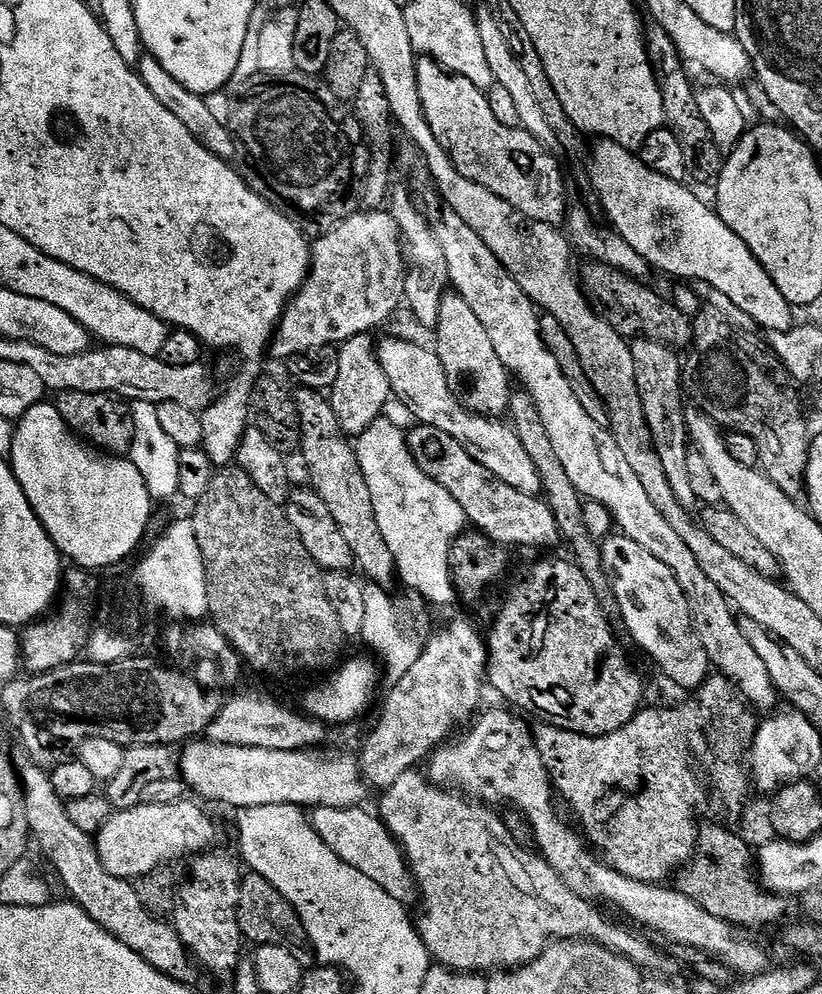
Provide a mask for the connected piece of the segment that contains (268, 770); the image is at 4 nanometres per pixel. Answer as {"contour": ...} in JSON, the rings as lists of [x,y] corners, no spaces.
{"contour":[[[207,738],[185,743],[182,751],[178,756],[179,775],[191,791],[193,788],[201,796],[201,801],[217,800],[234,810],[282,804],[298,804],[305,810],[354,808],[365,803],[366,781],[355,755],[327,756],[320,752],[324,750],[259,749],[218,744]]]}

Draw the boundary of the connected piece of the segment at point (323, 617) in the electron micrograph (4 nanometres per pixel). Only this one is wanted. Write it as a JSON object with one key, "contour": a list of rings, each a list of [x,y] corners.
{"contour":[[[239,466],[221,467],[213,475],[209,488],[202,494],[200,500],[195,501],[194,508],[196,508],[196,513],[191,513],[190,519],[194,526],[194,534],[198,538],[198,550],[202,550],[202,562],[206,570],[208,616],[216,629],[226,637],[241,661],[247,667],[249,664],[254,671],[261,672],[264,676],[300,676],[303,672],[325,671],[324,673],[327,673],[329,670],[335,669],[345,655],[343,652],[346,637],[342,625],[338,622],[338,614],[334,614],[334,606],[330,606],[330,598],[326,598],[326,586],[324,585],[326,572],[320,568],[317,562],[314,562],[314,558],[303,546],[302,538],[295,532],[295,527],[291,525],[285,515],[285,509],[281,505],[270,502],[269,498],[266,498],[262,490]]]}

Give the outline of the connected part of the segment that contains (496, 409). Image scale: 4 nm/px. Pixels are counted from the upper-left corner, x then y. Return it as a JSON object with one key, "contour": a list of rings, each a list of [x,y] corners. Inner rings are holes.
{"contour":[[[457,292],[445,293],[440,303],[440,317],[434,325],[436,332],[436,357],[446,370],[446,382],[450,382],[450,390],[454,398],[477,416],[500,418],[509,411],[509,404],[514,395],[512,380],[508,377],[510,368],[502,364],[499,352],[494,350],[493,342],[486,334],[485,327],[478,322],[466,300]]]}

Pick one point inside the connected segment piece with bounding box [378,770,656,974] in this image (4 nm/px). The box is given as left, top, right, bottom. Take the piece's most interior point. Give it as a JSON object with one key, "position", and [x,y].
{"position":[489,904]}

